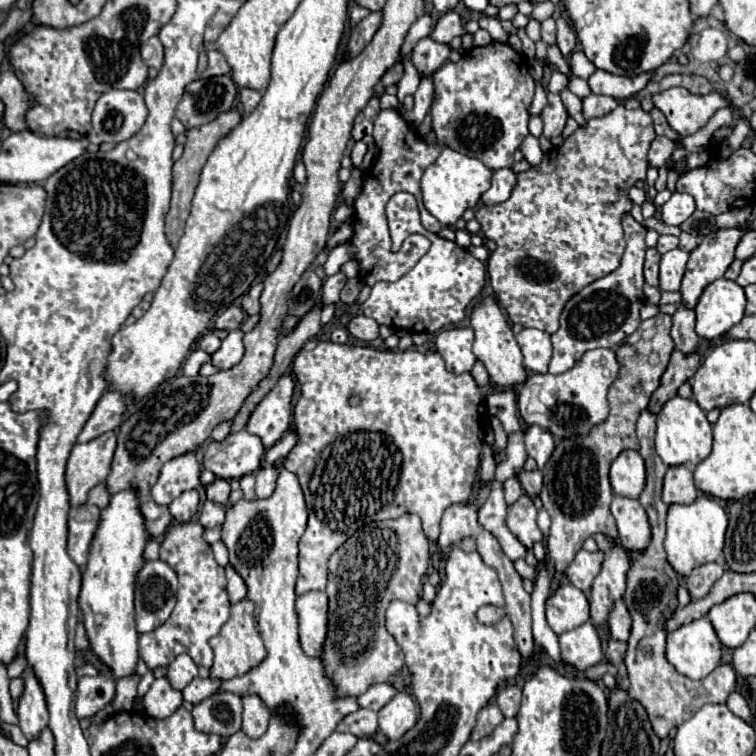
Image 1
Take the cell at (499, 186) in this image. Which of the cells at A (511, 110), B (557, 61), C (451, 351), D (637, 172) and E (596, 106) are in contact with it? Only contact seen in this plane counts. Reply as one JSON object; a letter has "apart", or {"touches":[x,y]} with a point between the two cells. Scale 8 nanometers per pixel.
{"A":{"touches":[501,168]},"B":"apart","C":"apart","D":{"touches":[507,198]},"E":"apart"}

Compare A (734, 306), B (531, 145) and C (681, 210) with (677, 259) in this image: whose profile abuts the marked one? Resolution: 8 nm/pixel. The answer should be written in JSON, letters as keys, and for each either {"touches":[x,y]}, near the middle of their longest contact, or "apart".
{"A":"apart","B":"apart","C":"apart"}

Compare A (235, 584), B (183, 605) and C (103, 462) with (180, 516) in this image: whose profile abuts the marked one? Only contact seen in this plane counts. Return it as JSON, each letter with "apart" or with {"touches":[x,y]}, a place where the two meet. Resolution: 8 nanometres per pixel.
{"A":"apart","B":{"touches":[185,522]},"C":"apart"}

